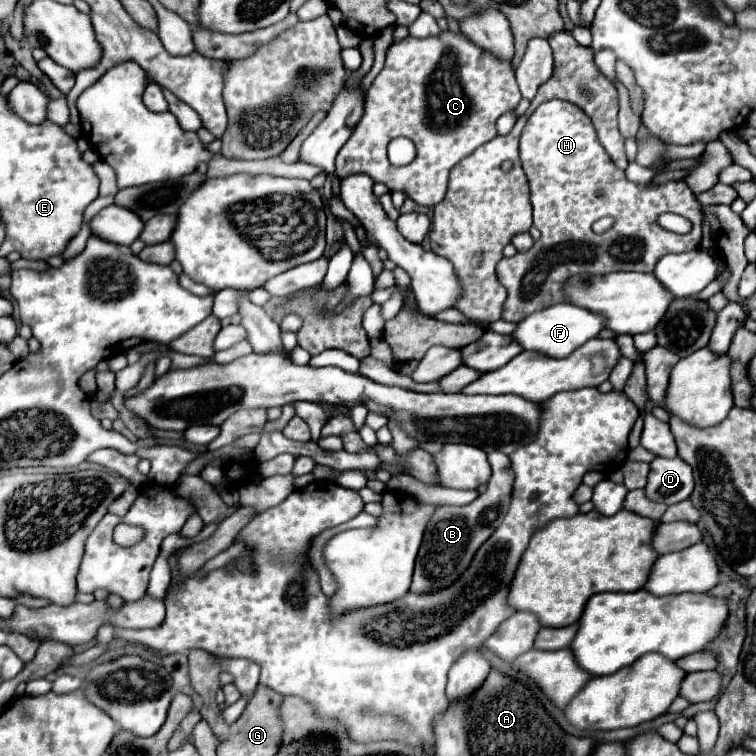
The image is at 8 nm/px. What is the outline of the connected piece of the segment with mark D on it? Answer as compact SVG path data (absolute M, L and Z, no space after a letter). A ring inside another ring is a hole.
M656 457L650 463L650 475L646 485L646 497L658 503L674 505L690 497L694 491L692 467L680 457L666 459Z

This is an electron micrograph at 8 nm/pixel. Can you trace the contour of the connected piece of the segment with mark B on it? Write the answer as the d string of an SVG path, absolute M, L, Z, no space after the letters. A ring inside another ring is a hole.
M502 453L488 455L488 461L492 465L492 477L488 481L488 491L480 495L476 501L464 507L438 507L432 515L432 519L426 525L424 541L416 559L414 579L410 591L414 593L428 593L434 589L442 589L456 581L456 577L462 575L462 571L470 565L474 553L478 547L496 531L496 527L502 523L510 499L512 499L512 483L514 483L514 471L510 467L510 457Z

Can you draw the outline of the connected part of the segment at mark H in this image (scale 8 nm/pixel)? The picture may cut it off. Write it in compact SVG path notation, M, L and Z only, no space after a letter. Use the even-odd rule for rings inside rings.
M566 101L542 103L532 113L532 117L526 123L526 129L522 131L520 159L522 159L522 169L526 171L526 177L530 181L534 227L538 227L542 235L530 251L516 253L510 259L502 259L496 267L498 281L508 291L508 299L504 303L504 317L512 317L512 323L518 323L524 317L540 309L546 309L550 305L566 303L564 283L572 275L578 273L606 275L612 271L654 271L658 259L668 253L684 253L684 251L700 249L702 207L698 205L698 201L694 201L694 193L688 189L688 185L684 181L670 181L656 189L648 189L646 185L636 185L628 181L624 171L610 161L608 153L604 151L602 143L596 137L596 129L592 121L576 105L570 105ZM598 191L604 191L604 195L598 197ZM662 211L672 211L692 221L692 231L686 235L664 231L656 223ZM600 217L616 219L616 225L604 235L596 235L592 231L592 223L598 221Z

